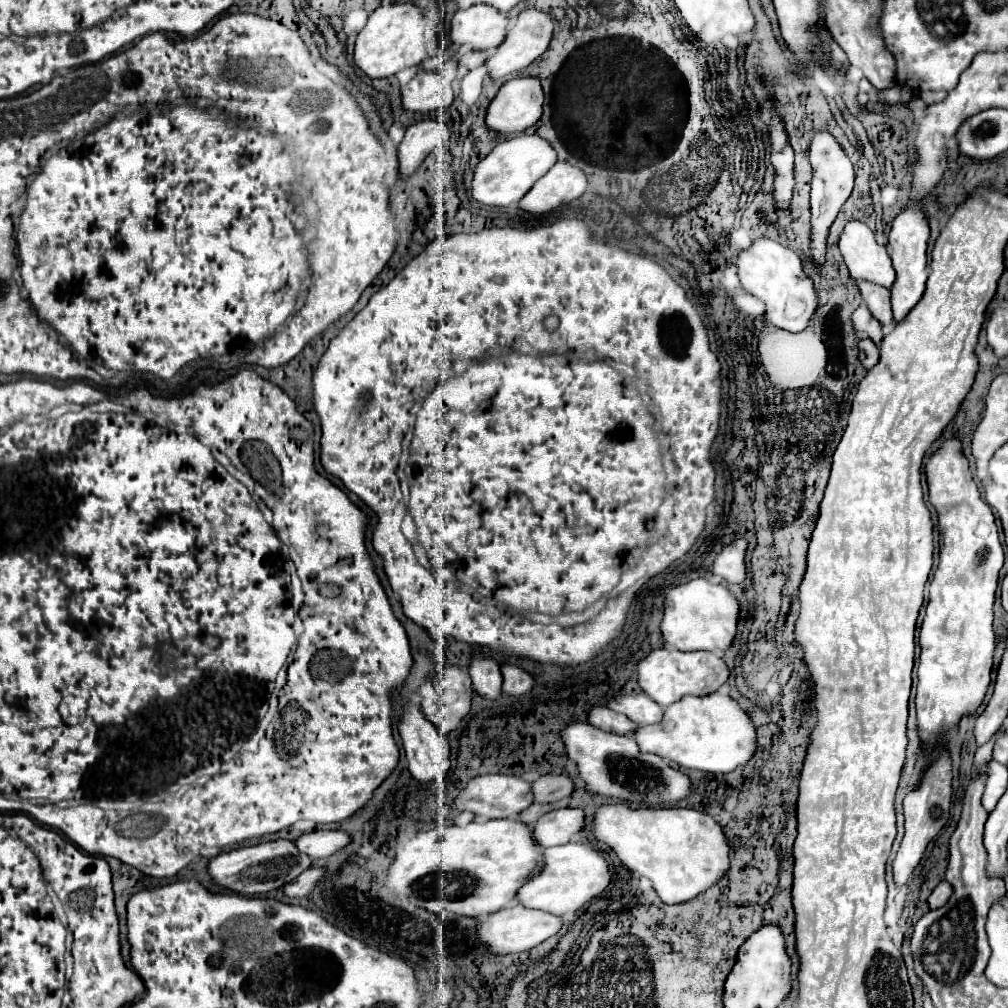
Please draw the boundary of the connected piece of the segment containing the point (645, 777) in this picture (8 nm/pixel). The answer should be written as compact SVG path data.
M570 721L560 731L560 737L566 745L568 757L576 761L586 787L594 793L640 803L642 807L674 807L690 795L690 779L684 773L674 771L658 755L640 753L636 741L628 735L606 733L588 721Z

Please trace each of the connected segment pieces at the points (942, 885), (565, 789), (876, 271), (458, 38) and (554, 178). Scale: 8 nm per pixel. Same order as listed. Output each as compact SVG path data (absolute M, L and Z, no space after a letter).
M942 879L942 881L936 885L936 889L932 891L930 899L928 899L928 903L930 903L930 909L938 909L938 907L942 907L942 905L948 901L950 893L952 893L950 885L948 885L948 883Z
M544 775L532 783L534 803L556 803L572 793L572 781L566 775Z
M862 221L846 223L838 239L840 255L852 279L866 279L882 287L894 283L894 269L886 247L878 245L870 227Z
M474 5L464 11L456 11L446 31L446 41L452 45L468 45L474 51L486 51L496 47L506 29L504 13L498 13L488 5Z
M556 163L520 199L518 207L526 213L540 215L578 199L584 191L586 191L586 175L574 165Z

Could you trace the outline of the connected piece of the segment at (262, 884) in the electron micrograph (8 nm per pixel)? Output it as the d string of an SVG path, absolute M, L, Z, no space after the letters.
M278 839L278 841L260 843L254 847L222 851L214 859L210 859L208 875L212 877L214 883L218 883L220 887L224 887L236 895L254 897L254 895L264 895L268 891L280 889L282 885L286 885L288 881L298 877L302 871L306 871L310 867L310 863L312 863L312 859L306 857L304 853L298 853L298 849L294 849L292 841Z

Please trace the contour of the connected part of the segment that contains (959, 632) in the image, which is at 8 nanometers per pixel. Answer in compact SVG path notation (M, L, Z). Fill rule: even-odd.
M958 437L946 439L938 451L926 463L926 481L928 481L928 499L934 511L938 513L938 531L940 531L940 555L938 569L930 581L926 617L920 627L920 665L918 665L918 689L916 689L916 713L920 737L924 749L930 753L938 735L954 727L964 715L976 713L982 705L990 683L992 671L992 653L996 647L996 635L992 631L992 605L998 587L998 573L1004 565L1004 551L998 539L998 527L988 503L982 501L978 485L972 479L970 463L964 457L962 443Z

